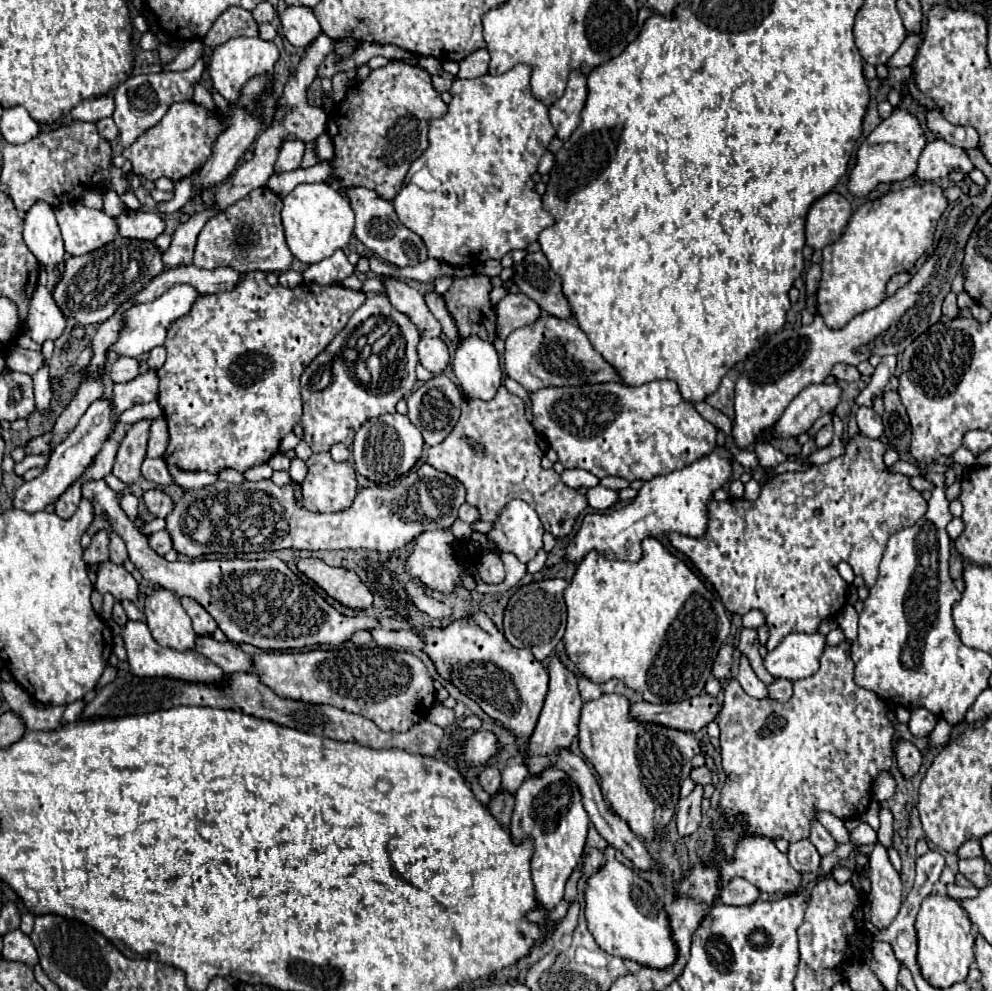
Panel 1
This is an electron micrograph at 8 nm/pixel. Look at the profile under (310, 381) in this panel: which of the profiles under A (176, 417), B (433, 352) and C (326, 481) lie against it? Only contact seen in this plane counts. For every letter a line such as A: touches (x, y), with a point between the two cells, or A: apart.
A: touches (322, 351)
B: touches (416, 350)
C: touches (321, 451)

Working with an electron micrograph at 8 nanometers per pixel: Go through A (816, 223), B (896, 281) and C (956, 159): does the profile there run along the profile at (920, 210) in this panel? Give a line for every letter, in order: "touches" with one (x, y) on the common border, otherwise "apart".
A: touches (840, 235)
B: touches (891, 277)
C: touches (927, 182)

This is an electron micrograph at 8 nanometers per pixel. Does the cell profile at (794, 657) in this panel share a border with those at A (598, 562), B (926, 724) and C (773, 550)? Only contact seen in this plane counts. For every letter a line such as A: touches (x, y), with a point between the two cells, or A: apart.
A: apart
B: apart
C: touches (790, 633)

